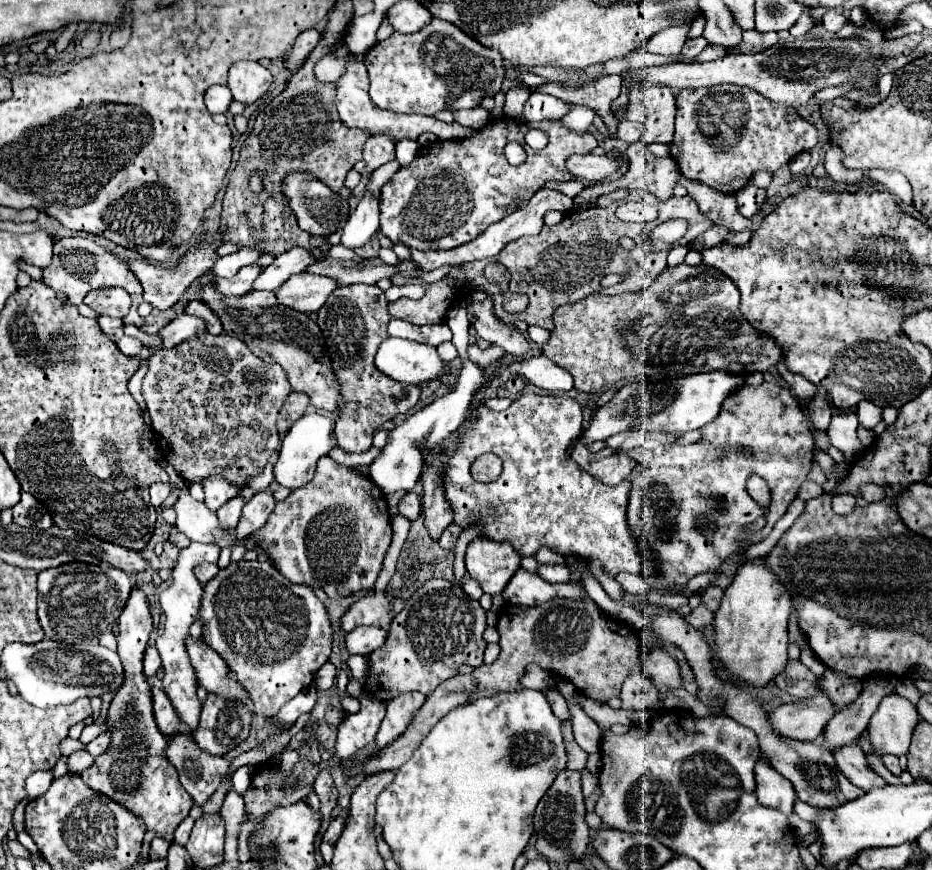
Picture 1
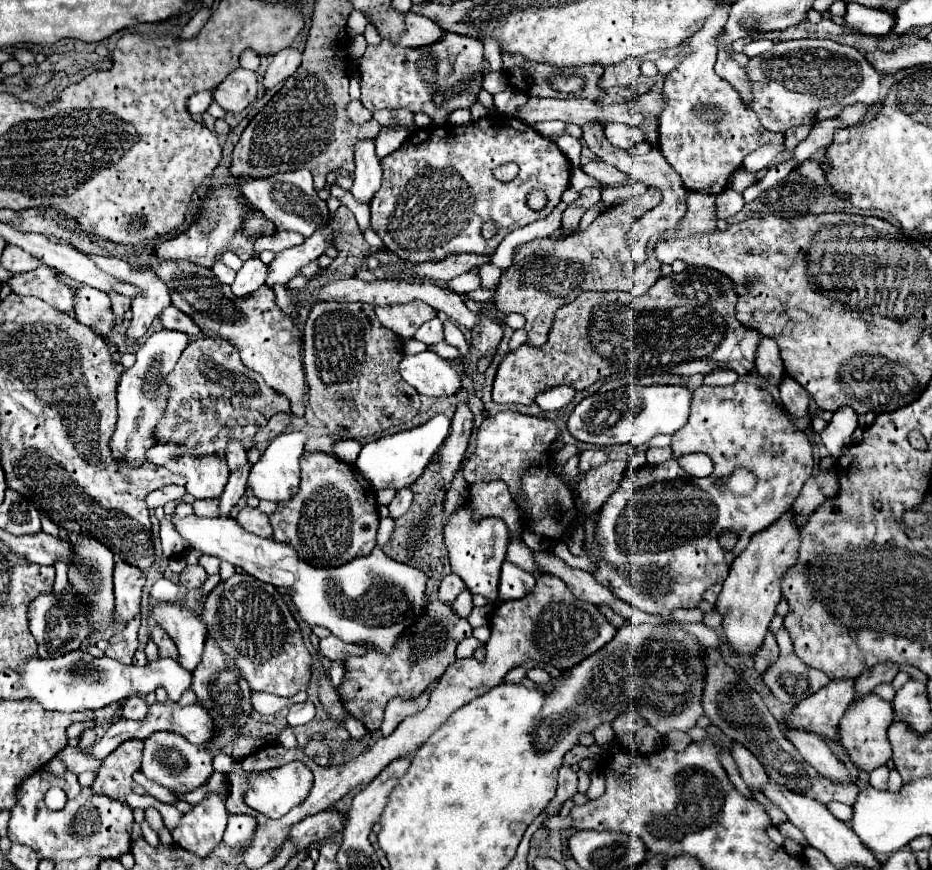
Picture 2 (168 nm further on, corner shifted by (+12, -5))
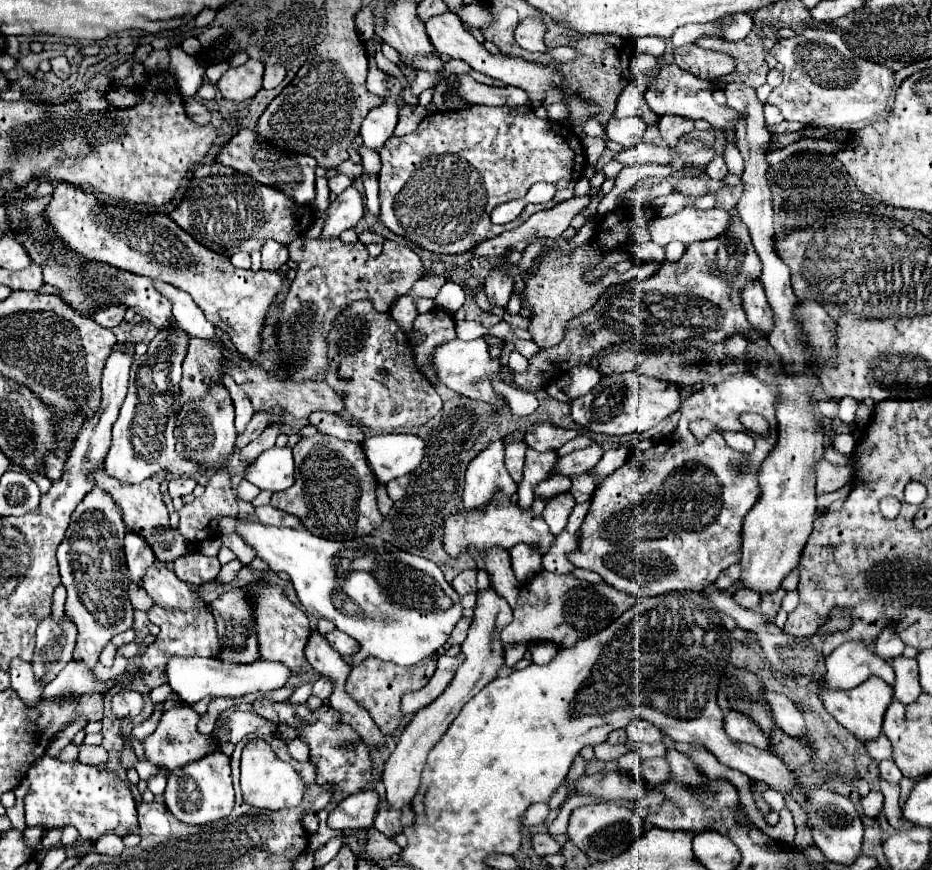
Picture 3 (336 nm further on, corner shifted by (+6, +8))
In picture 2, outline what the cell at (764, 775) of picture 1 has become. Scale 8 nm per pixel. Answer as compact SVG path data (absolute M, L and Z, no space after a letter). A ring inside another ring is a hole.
M733 741L731 743L731 755L739 767L739 773L743 777L743 781L753 787L755 791L761 791L761 785L769 779L765 773L765 767L761 767L761 763L757 761L757 757L747 749L741 747L741 743Z

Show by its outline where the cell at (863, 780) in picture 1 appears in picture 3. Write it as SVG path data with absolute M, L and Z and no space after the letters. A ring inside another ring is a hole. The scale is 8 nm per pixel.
M765 690L763 696L771 704L773 718L785 734L791 734L791 738L805 738L807 736L803 712L787 696L777 694L777 692L769 692L769 690Z

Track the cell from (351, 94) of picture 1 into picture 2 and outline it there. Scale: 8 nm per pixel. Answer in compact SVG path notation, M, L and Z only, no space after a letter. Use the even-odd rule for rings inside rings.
M351 101L347 107L347 113L353 123L365 123L371 119L371 111L367 111L361 101Z

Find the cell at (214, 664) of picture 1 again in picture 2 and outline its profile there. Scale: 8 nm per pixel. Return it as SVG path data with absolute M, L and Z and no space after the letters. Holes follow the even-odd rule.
M177 601L157 603L151 609L151 617L175 641L175 645L179 649L179 665L193 671L201 661L203 643L207 637L201 617L193 609L177 603Z

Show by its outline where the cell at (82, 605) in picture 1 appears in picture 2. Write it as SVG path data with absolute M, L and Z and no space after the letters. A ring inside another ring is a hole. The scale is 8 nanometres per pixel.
M71 587L65 589L63 597L55 597L53 593L39 595L29 605L29 629L31 629L31 633L39 645L37 657L41 657L41 659L61 657L65 653L77 651L83 645L85 637L89 635L87 615L81 611L81 599L73 595Z

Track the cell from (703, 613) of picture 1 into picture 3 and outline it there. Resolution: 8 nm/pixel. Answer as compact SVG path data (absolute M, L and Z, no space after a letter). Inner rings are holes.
M737 590L733 596L735 596L733 600L735 600L739 606L743 606L743 608L749 608L749 610L757 610L757 608L759 608L759 594L755 594L755 592Z

